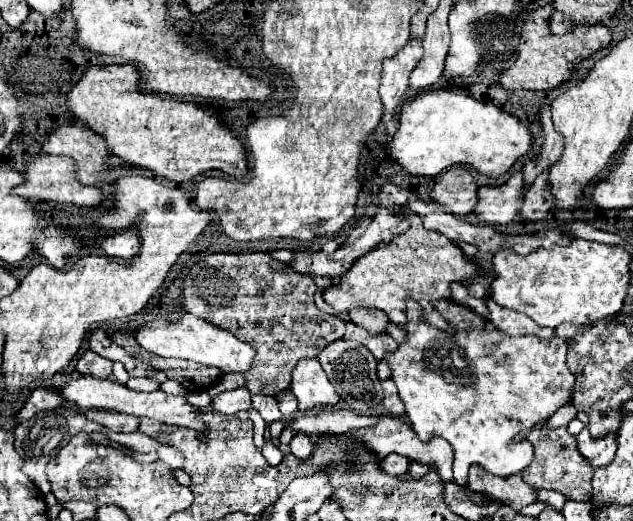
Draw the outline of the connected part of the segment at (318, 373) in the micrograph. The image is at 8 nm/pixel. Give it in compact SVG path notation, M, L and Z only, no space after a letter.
M303 358L293 370L291 392L299 400L299 410L311 410L317 406L335 406L339 394L333 390L327 374L317 360Z

